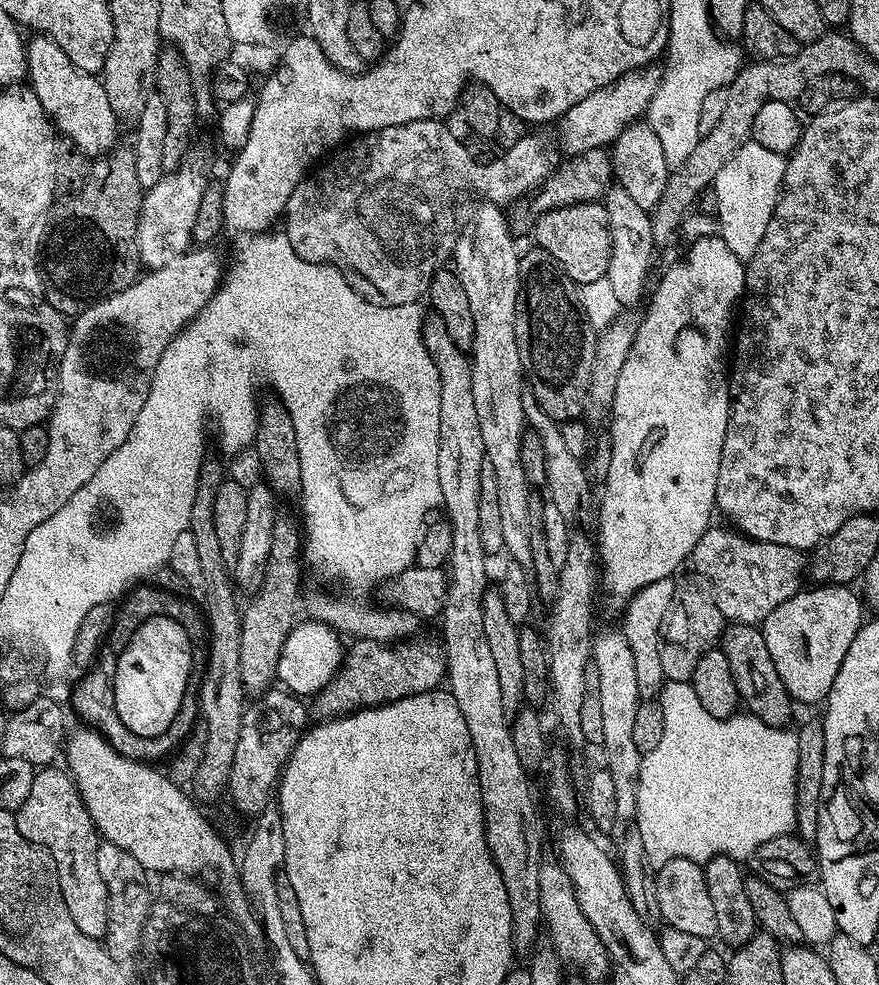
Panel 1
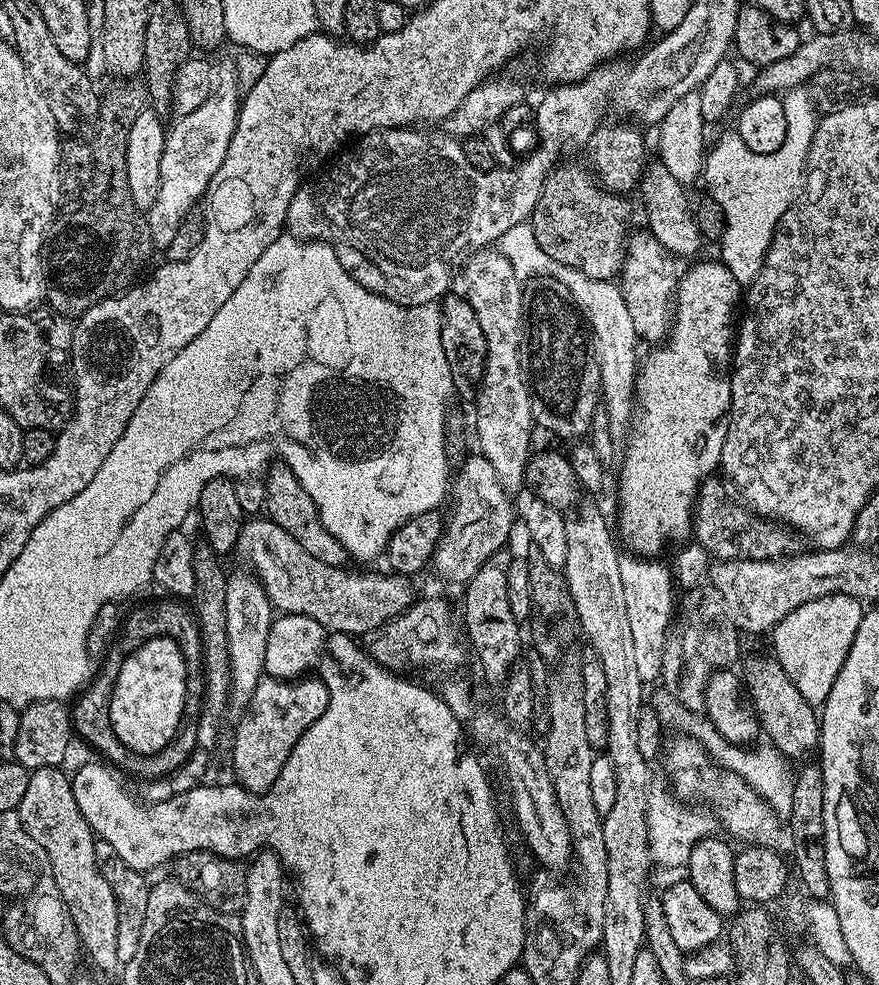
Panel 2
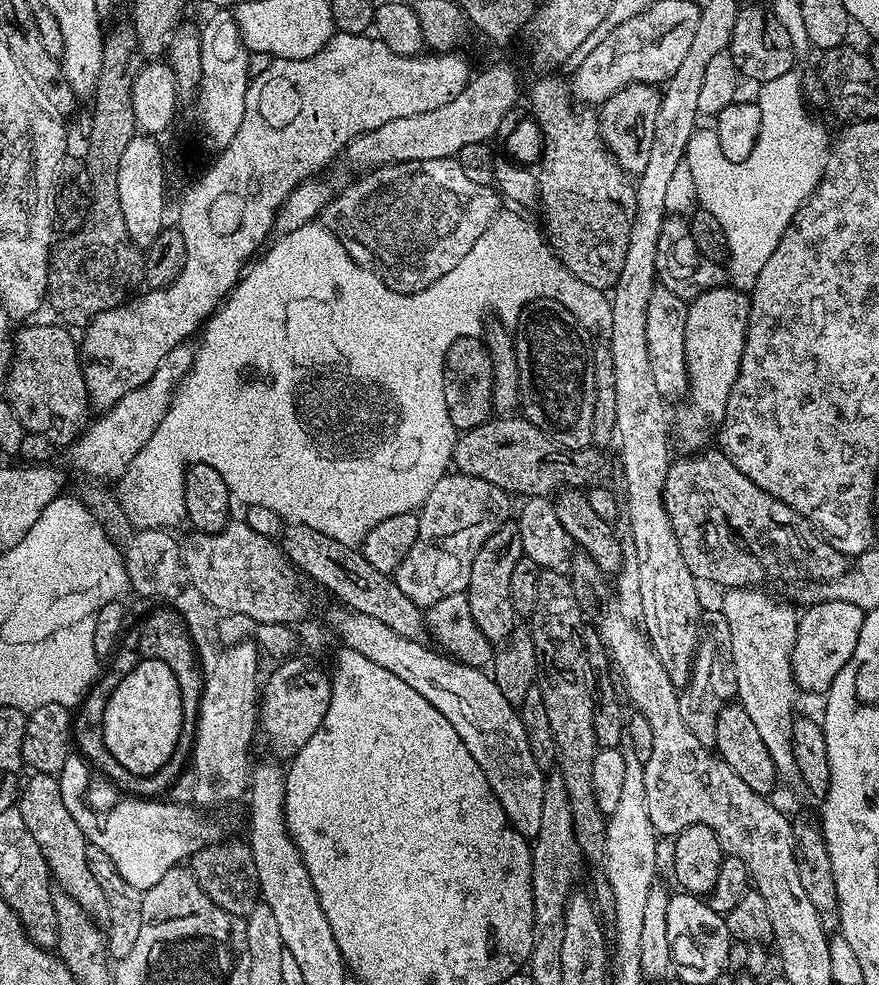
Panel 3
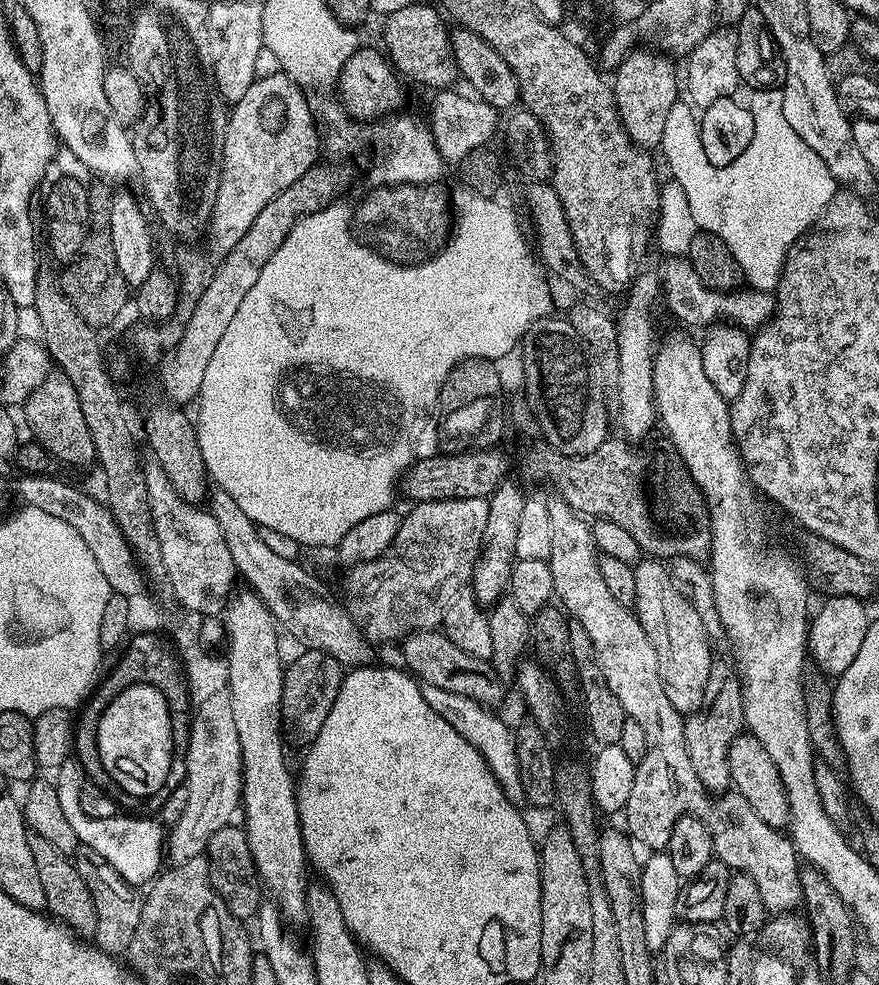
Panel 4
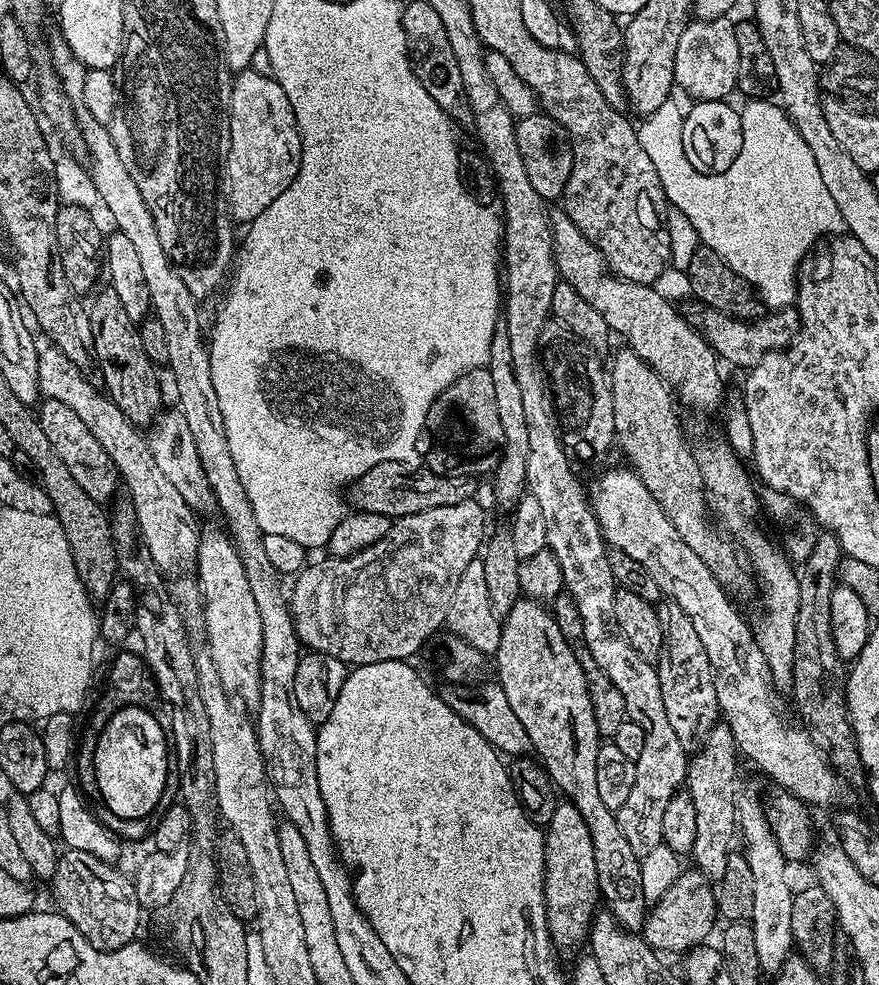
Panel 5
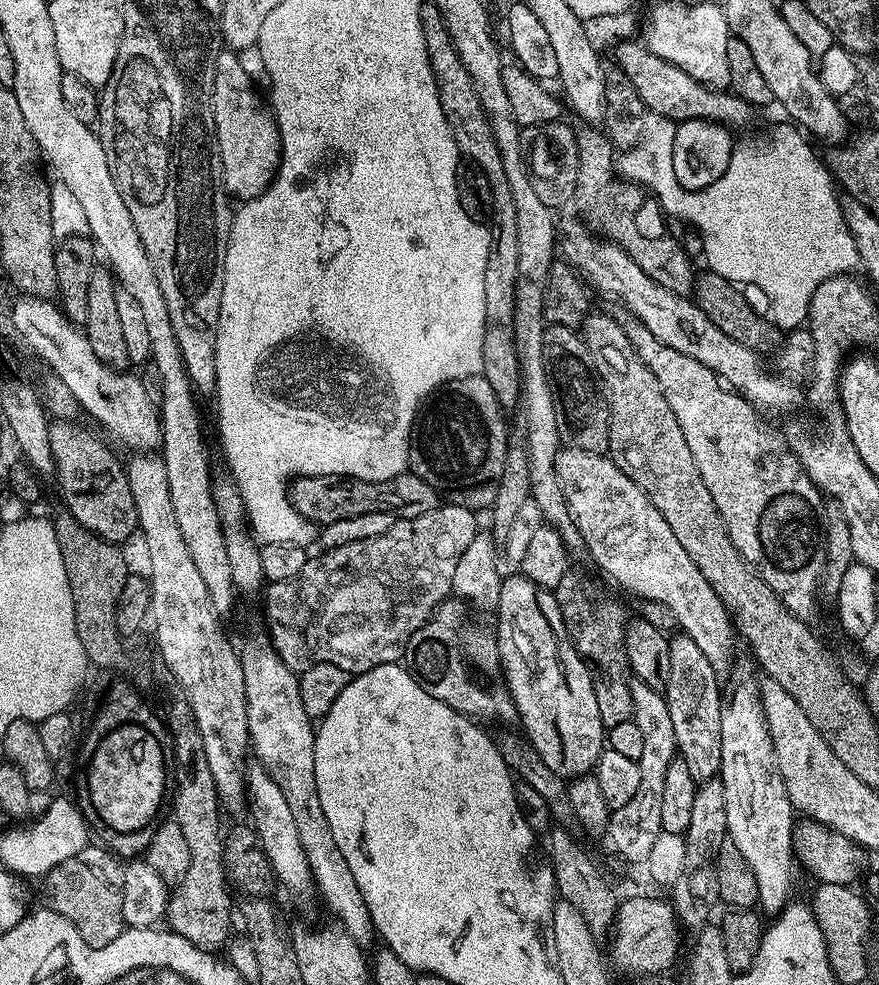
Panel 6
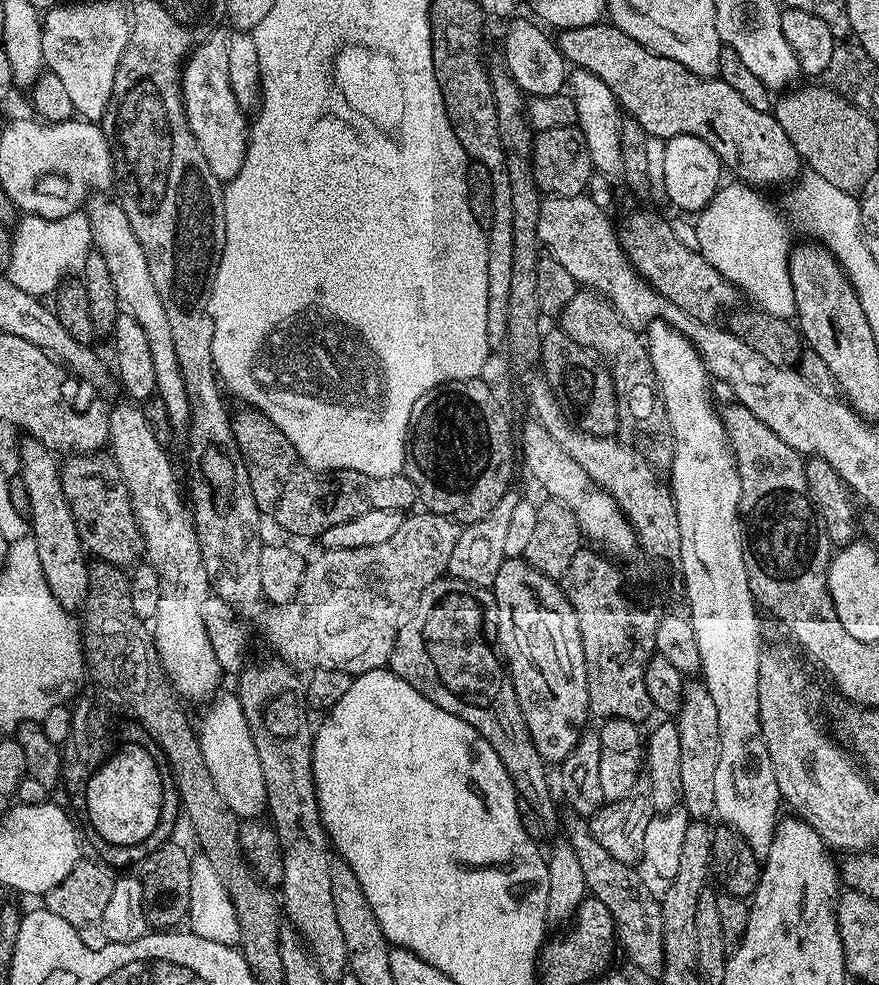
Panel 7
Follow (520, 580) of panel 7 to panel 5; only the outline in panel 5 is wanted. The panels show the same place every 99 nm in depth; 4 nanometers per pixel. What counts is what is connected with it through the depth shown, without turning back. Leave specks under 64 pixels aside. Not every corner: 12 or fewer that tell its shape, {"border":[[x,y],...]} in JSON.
{"border":[[551,611],[503,617],[498,682],[590,826],[596,887],[639,933],[641,857],[598,798],[588,683]]}

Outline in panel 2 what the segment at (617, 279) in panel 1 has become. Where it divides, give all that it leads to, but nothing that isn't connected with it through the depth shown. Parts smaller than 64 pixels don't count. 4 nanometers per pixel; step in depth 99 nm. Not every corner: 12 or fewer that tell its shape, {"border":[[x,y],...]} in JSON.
{"border":[[647,230],[628,237],[618,287],[641,341],[674,319],[677,257]]}

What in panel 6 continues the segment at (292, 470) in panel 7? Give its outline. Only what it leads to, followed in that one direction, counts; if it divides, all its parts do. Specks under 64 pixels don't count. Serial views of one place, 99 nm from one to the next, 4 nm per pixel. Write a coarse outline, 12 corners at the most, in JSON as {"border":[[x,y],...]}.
{"border":[[411,470],[385,480],[298,476],[295,515],[316,526],[390,512],[405,520],[437,508]]}

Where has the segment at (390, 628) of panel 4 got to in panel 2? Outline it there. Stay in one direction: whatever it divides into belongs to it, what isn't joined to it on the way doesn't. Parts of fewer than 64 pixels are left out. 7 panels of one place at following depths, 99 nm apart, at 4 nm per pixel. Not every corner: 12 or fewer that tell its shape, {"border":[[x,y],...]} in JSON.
{"border":[[473,454],[430,568],[463,586],[505,547],[514,500]]}

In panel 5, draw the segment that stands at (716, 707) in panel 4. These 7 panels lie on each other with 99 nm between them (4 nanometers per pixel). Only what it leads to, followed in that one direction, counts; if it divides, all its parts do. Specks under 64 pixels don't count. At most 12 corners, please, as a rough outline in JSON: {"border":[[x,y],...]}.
{"border":[[718,722],[688,762],[690,856],[713,882],[738,832],[734,734]]}

